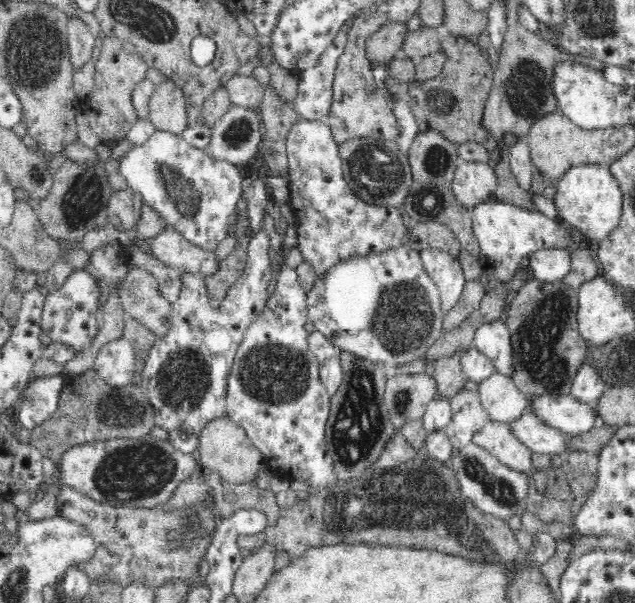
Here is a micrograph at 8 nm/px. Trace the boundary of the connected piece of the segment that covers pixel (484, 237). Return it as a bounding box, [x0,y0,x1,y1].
[471,196,583,283]

